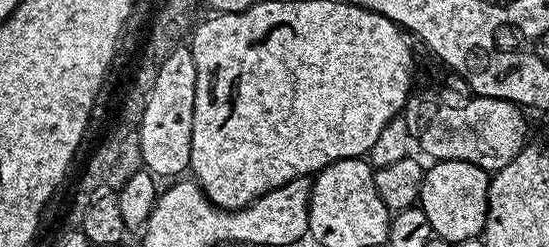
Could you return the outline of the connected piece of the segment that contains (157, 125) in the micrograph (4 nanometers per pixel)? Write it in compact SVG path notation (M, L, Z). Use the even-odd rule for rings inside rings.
M182 44L163 60L155 86L147 96L140 122L142 160L144 169L158 179L173 180L189 170L191 132L195 116L195 60L193 51Z

